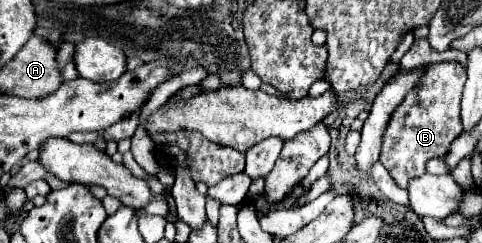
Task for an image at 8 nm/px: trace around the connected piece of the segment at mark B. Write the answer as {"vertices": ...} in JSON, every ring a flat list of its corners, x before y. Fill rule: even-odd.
{"vertices":[[458,62,432,64,392,112,382,138,380,162,400,188,408,190,408,182,426,172,426,162,430,158,444,158,450,144,462,134,460,98,464,82,466,70]]}

